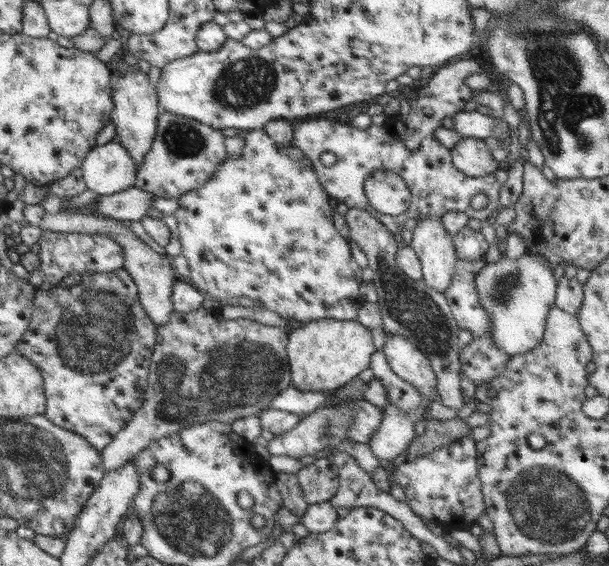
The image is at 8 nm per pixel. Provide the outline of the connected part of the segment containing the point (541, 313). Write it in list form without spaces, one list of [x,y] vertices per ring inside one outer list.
[[[527,251],[516,260],[502,258],[477,274],[479,298],[491,319],[491,342],[510,358],[527,354],[543,339],[548,310],[554,306],[555,284],[552,269],[541,255]]]

